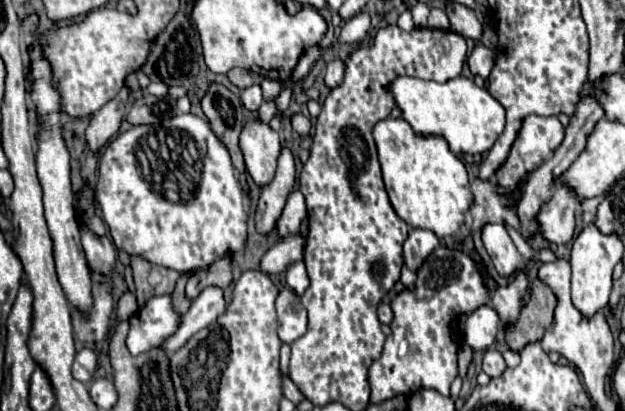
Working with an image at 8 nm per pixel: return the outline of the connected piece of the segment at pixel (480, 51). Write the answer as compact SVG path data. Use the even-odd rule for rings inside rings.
M478 43L472 51L472 55L468 57L468 67L472 71L472 75L480 75L482 79L486 79L494 67L494 53L484 47L482 43Z

